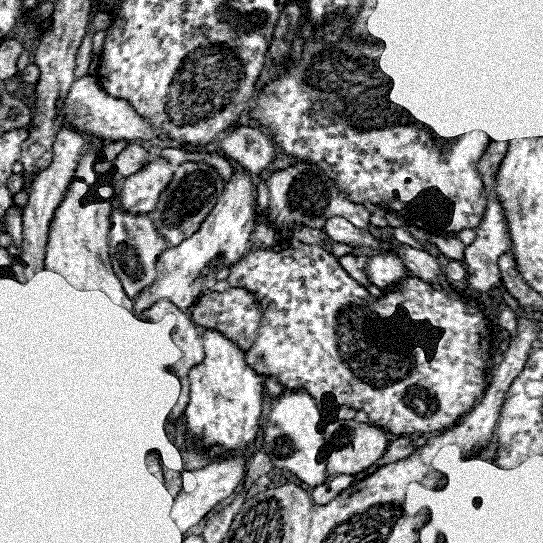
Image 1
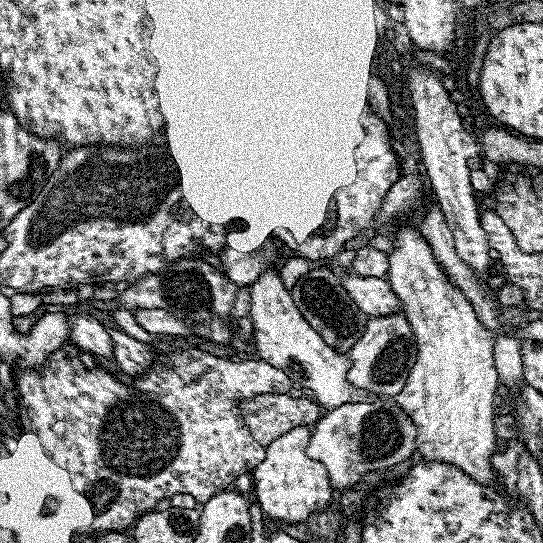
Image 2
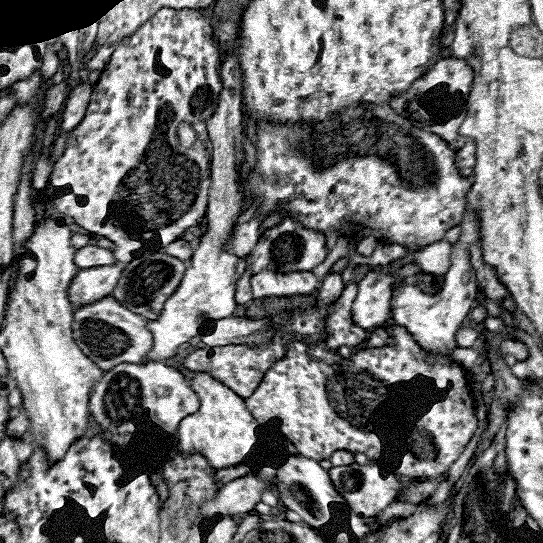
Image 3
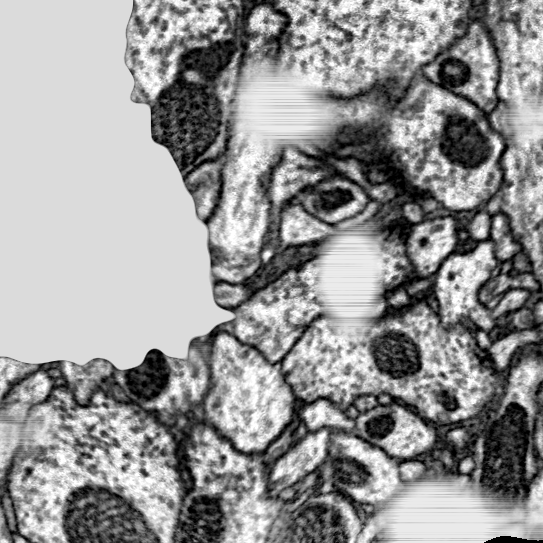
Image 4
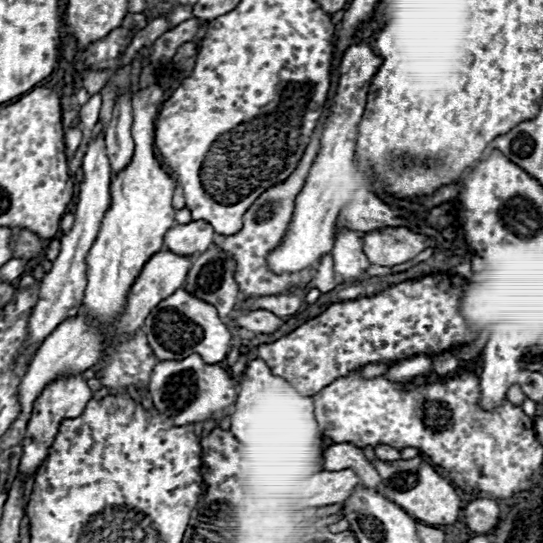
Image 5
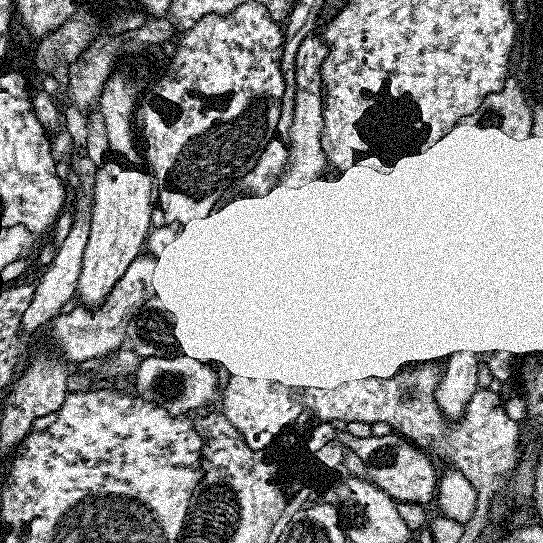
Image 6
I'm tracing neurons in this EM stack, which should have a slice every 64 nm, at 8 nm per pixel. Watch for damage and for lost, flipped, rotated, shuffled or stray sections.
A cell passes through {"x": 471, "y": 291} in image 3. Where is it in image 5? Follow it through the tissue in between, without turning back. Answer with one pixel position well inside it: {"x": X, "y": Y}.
{"x": 502, "y": 359}

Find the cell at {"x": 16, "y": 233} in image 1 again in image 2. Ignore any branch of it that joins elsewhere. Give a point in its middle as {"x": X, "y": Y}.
{"x": 509, "y": 295}

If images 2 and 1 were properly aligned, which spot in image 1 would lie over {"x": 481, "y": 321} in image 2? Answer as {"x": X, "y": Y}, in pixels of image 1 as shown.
{"x": 43, "y": 244}

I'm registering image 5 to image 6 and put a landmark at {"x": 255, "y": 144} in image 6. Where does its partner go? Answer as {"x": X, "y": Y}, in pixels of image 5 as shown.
{"x": 288, "y": 147}

